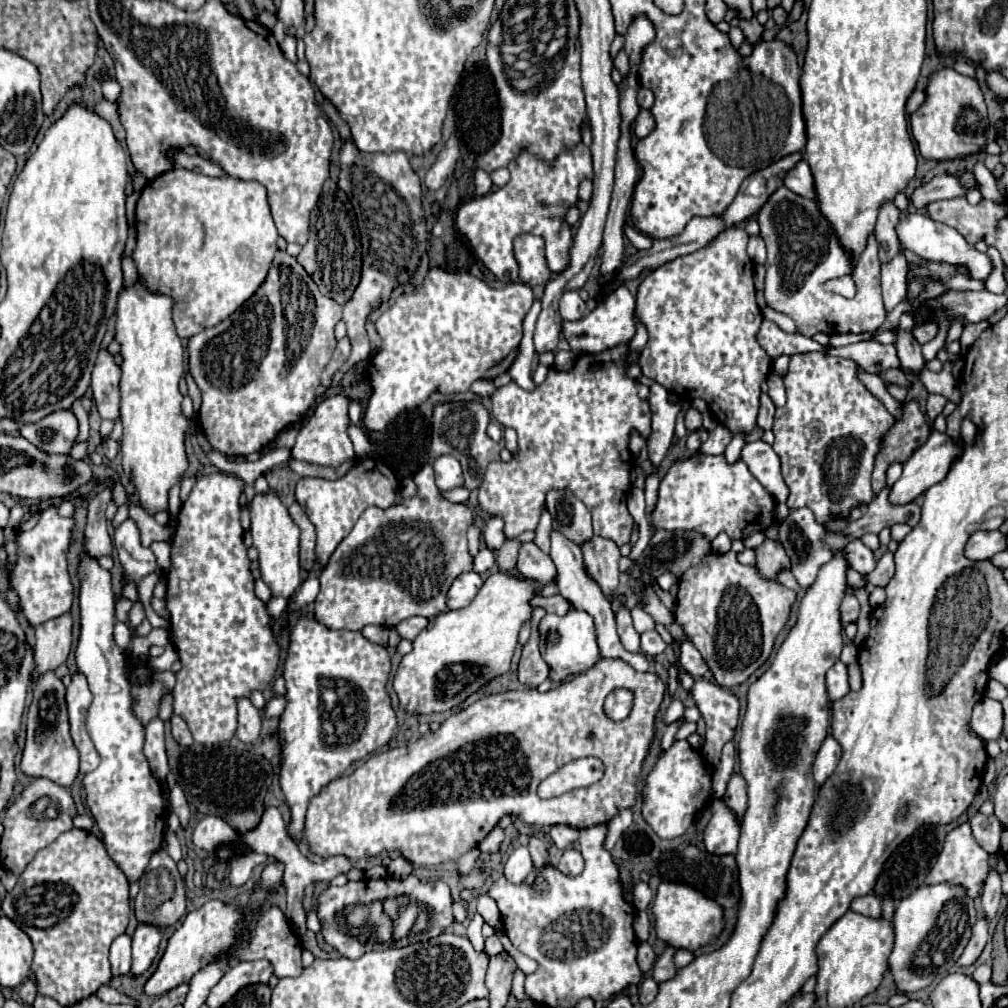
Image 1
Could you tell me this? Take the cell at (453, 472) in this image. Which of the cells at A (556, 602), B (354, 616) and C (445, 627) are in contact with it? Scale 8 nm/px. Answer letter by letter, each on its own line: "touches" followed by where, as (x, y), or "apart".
A: apart
B: touches (434, 478)
C: apart

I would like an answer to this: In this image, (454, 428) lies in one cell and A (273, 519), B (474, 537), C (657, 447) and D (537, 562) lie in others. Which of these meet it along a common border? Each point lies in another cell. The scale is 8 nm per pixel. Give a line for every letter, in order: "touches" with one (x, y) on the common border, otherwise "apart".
A: apart
B: apart
C: apart
D: apart

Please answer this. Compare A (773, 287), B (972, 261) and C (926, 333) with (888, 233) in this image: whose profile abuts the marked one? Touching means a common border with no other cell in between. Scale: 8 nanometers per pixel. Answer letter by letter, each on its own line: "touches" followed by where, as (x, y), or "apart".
A: touches (878, 247)
B: touches (896, 232)
C: apart

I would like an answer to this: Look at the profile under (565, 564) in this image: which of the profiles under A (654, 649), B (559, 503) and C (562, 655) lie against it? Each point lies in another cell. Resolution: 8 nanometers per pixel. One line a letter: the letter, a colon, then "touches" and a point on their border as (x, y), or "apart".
A: touches (645, 655)
B: touches (567, 537)
C: touches (594, 627)

